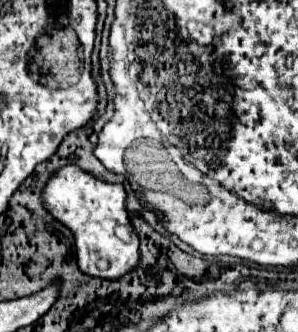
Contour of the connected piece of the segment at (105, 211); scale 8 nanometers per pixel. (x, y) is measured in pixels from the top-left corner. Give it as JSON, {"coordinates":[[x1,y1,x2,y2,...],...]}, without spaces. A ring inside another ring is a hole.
{"coordinates":[[69,164,51,174,41,198,47,212,73,232,77,246,77,264,83,274,113,280,121,278,121,274,127,274,129,270,133,270,133,266,137,266,139,238,125,210,127,194,123,190,123,184,109,184,85,172,83,168],[99,258,109,260,107,270,97,268]]}

